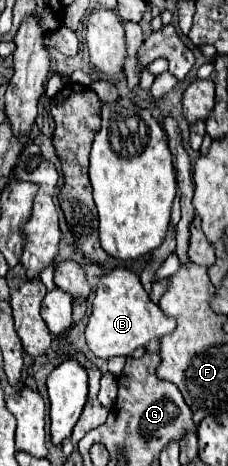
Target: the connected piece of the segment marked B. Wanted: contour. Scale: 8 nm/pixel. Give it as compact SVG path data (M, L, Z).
M114 268L100 276L98 290L92 302L92 314L86 326L86 344L90 352L98 358L112 356L130 356L136 348L144 346L152 338L166 336L174 332L174 318L162 314L160 306L148 298L148 292L142 288L140 278L128 268Z

